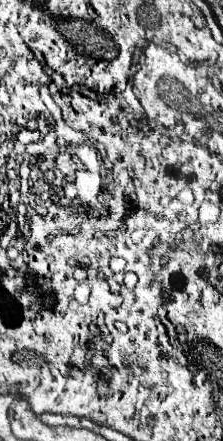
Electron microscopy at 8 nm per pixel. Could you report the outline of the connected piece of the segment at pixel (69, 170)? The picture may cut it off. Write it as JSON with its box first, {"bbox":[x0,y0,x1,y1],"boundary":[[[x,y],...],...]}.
{"bbox":[56,152,81,184],"boundary":[[[67,152],[60,153],[56,159],[56,169],[61,171],[65,176],[65,184],[74,180],[74,170],[81,164],[80,159],[76,155],[70,155]]]}

